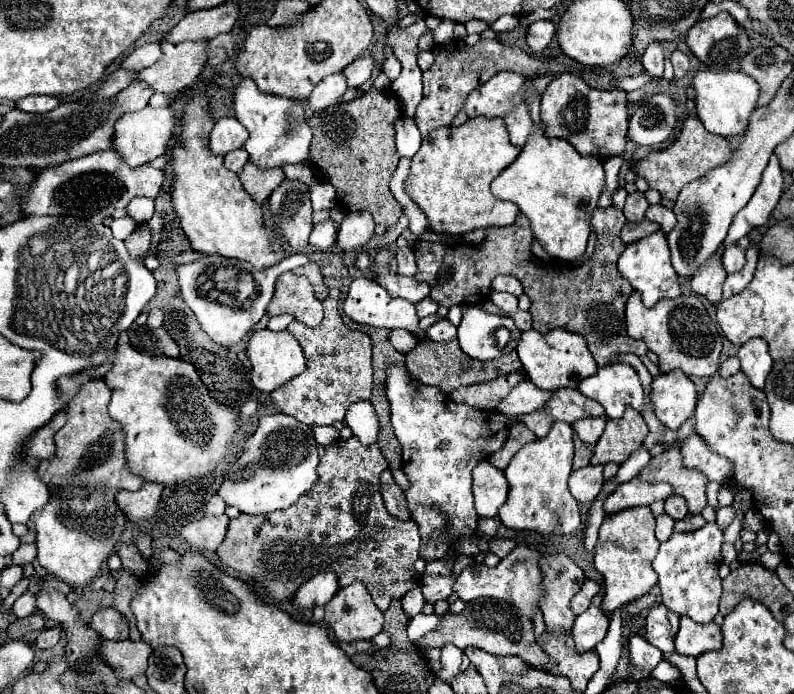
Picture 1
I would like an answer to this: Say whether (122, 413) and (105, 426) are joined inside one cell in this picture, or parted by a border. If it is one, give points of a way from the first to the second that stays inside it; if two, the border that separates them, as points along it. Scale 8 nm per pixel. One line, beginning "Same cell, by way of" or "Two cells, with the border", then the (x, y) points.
Two cells, with the border (103, 378), (111, 390), (108, 406), (109, 413), (119, 423), (124, 435), (125, 459), (131, 471), (140, 475), (144, 481)

